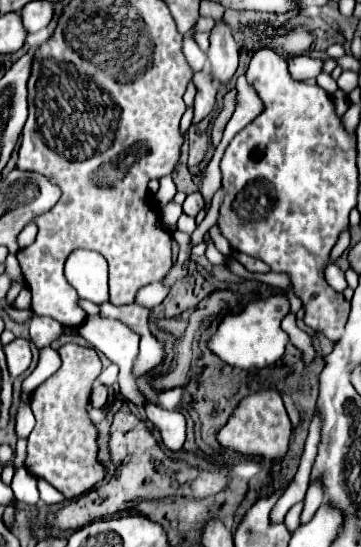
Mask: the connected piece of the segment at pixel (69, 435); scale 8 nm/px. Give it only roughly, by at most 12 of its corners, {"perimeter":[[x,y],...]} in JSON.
{"perimeter":[[62,345],[30,397],[26,469],[74,499],[104,477],[86,415],[102,363]]}

